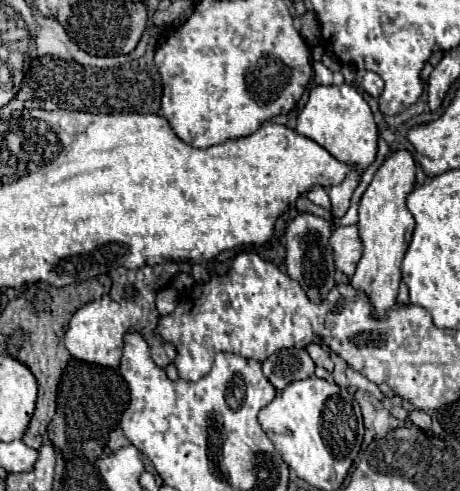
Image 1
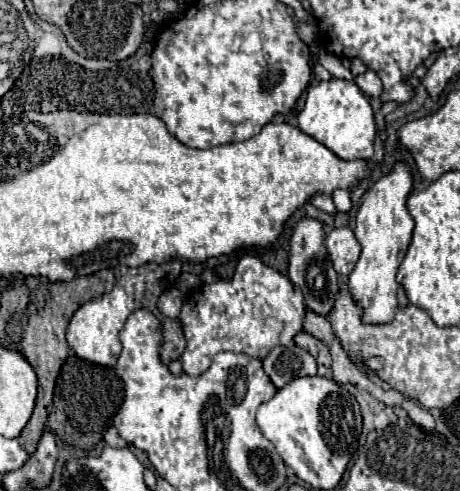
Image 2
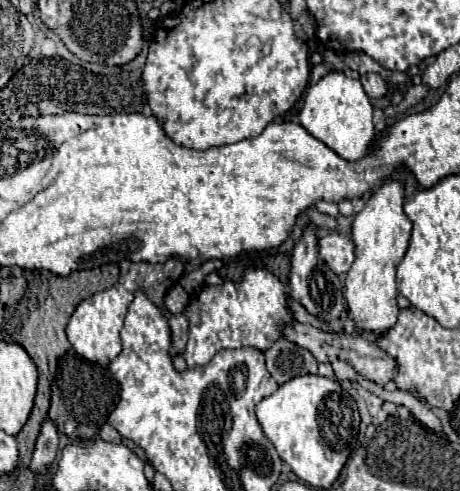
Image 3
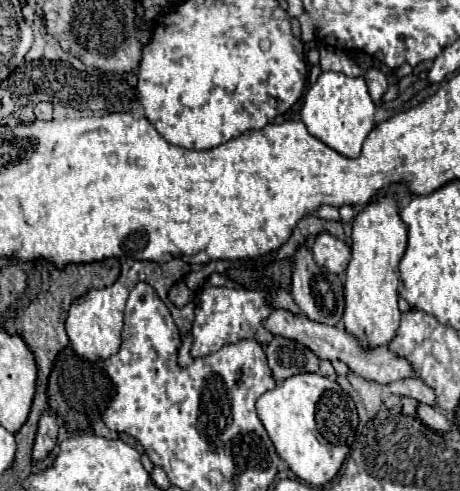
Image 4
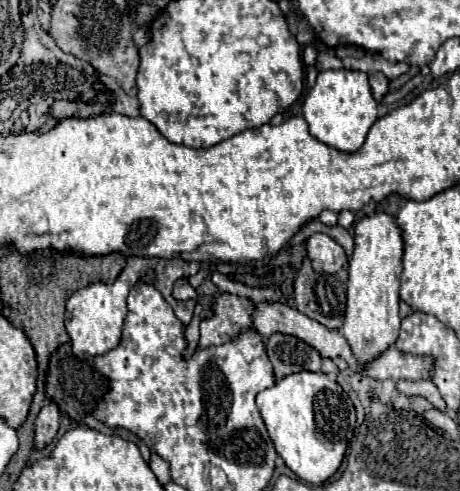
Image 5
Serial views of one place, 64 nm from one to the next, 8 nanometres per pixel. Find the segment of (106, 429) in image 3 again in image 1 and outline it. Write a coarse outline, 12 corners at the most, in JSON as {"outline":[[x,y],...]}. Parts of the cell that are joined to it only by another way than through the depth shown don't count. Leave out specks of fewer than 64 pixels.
{"outline":[[114,428],[108,436],[108,448],[118,450],[130,442],[124,434]]}

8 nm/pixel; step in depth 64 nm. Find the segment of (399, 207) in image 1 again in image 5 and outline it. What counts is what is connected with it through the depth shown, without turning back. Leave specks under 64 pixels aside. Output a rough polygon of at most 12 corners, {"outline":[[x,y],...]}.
{"outline":[[376,212],[354,226],[340,332],[358,364],[400,332],[404,242]]}

